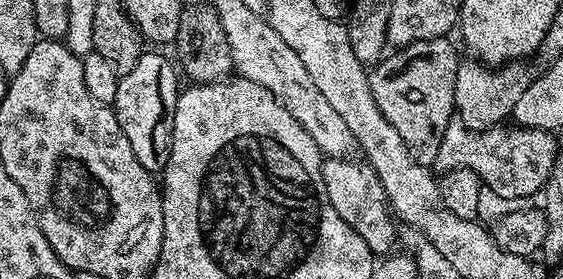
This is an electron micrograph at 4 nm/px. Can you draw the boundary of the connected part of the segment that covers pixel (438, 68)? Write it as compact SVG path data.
M443 36L425 38L410 42L406 46L395 49L394 55L383 57L369 71L370 91L388 124L400 132L402 139L409 144L412 156L422 166L433 167L438 153L442 150L442 137L450 126L450 117L456 114L454 93L456 92L457 70L460 63L459 47Z

